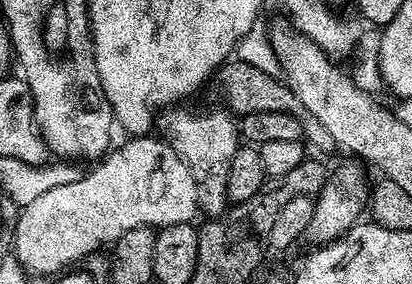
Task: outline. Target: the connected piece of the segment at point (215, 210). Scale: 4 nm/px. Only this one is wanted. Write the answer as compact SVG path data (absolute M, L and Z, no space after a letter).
M171 107L159 116L156 122L157 132L166 136L165 144L177 153L178 158L186 164L192 179L196 183L196 199L199 210L207 218L222 216L228 208L226 187L228 167L240 147L240 129L234 125L231 114L225 108L210 109L207 113L193 113L186 107Z

